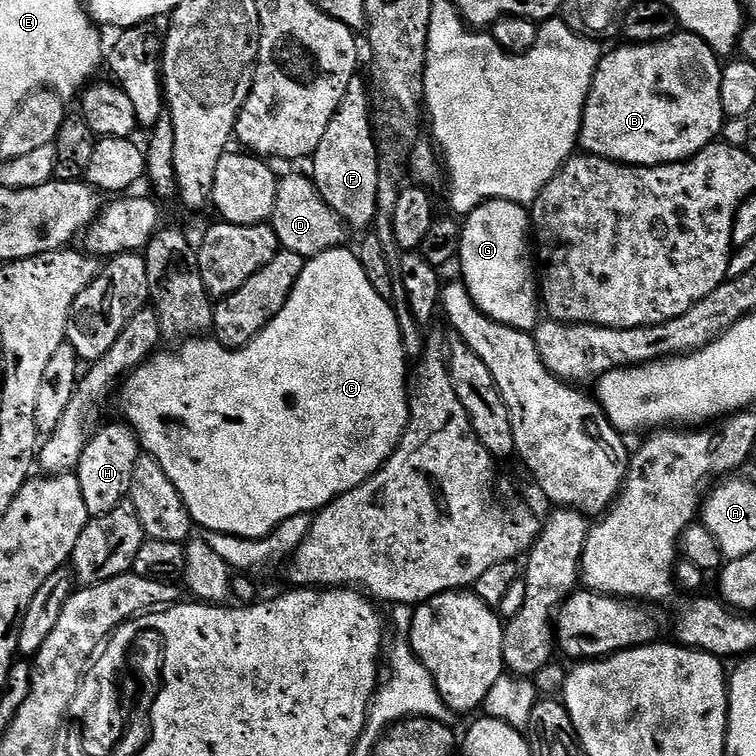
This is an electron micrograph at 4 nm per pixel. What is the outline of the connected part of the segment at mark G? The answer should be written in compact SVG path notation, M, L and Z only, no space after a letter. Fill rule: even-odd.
M488 200L485 204L479 204L471 214L463 217L462 227L460 229L460 255L458 257L458 265L460 264L461 273L459 272L459 275L463 279L466 290L470 290L470 298L474 298L474 306L478 306L478 310L482 310L482 314L494 318L494 322L502 322L514 330L522 330L523 332L532 332L542 320L542 301L538 287L538 272L534 267L534 244L530 239L532 235L532 218L529 209L523 204L515 204L509 200Z

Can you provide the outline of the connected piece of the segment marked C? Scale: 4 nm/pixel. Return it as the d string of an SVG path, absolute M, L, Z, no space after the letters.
M341 246L331 248L322 254L311 257L305 263L302 274L298 278L298 282L294 286L294 290L290 294L290 298L286 302L286 306L282 306L282 310L273 320L260 332L250 343L244 348L223 348L214 338L189 338L179 345L180 348L176 352L176 356L172 352L157 351L152 356L136 368L133 372L129 372L124 377L118 388L118 397L120 396L120 412L123 423L127 424L136 434L136 439L140 441L141 449L147 455L153 456L162 466L162 470L166 470L166 478L170 478L170 482L174 482L174 486L178 490L178 494L182 498L182 502L186 506L186 510L192 516L193 525L204 527L205 533L224 532L228 536L237 536L238 538L246 538L247 540L261 540L262 537L268 536L282 522L286 522L295 516L306 516L315 514L321 508L325 508L332 500L337 500L342 494L346 494L350 490L354 490L358 486L362 486L372 477L376 471L386 463L396 452L397 446L400 444L404 432L408 428L408 401L410 399L410 360L402 346L402 334L400 327L396 321L396 309L389 301L384 300L378 294L378 290L374 290L374 286L370 286L370 278L366 278L366 270L362 270L362 262L358 262L355 251L351 247Z

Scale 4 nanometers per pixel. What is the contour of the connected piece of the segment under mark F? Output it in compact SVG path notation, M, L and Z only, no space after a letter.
M357 78L346 86L346 94L342 94L342 102L338 102L338 110L334 118L330 118L330 126L326 126L326 134L322 134L322 142L318 142L316 151L310 157L312 184L318 194L322 194L326 206L341 216L352 230L371 229L375 225L382 159L381 153L376 153L372 104L368 101L368 88L362 80Z

